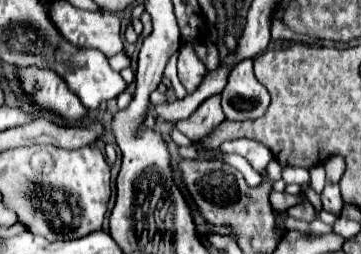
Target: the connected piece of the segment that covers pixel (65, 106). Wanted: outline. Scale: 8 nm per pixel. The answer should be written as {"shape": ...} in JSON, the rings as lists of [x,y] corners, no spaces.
{"shape":[[[20,69],[20,79],[24,91],[30,99],[46,109],[52,109],[64,117],[72,117],[80,121],[86,115],[86,107],[80,99],[66,87],[66,83],[52,71],[38,71],[38,69]]]}

